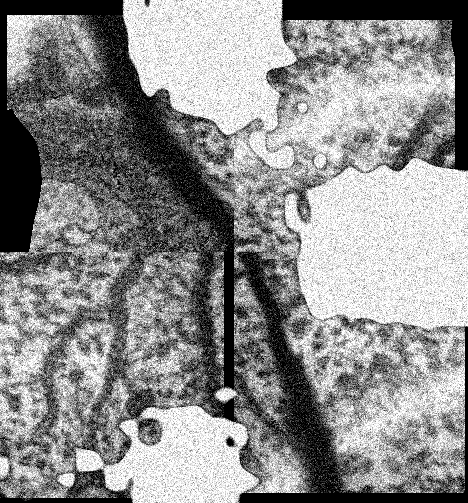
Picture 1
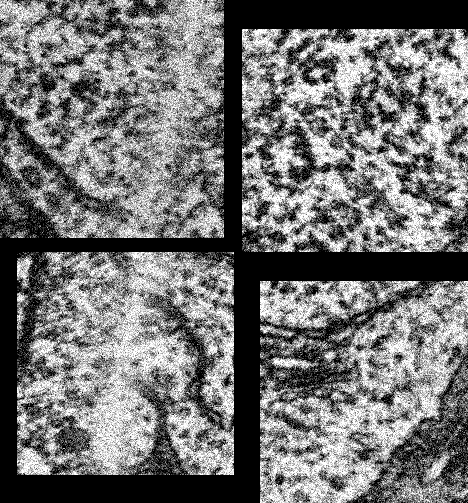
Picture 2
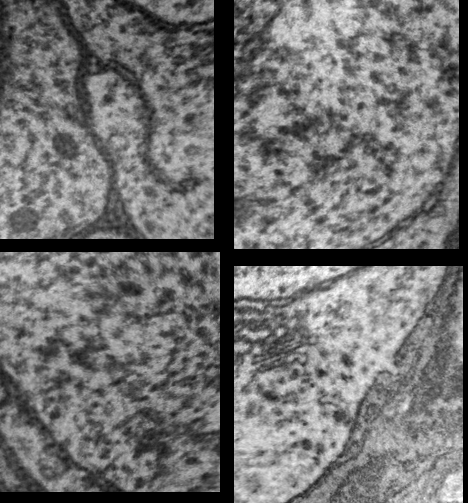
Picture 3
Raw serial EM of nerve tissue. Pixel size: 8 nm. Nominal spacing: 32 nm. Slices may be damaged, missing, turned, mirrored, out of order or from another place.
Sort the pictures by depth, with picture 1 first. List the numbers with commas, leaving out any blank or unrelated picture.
1, 3, 2

